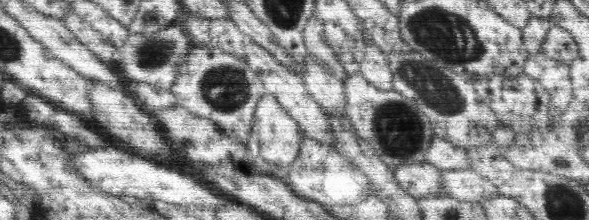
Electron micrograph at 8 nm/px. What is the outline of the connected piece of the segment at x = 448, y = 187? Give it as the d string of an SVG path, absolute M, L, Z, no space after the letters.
M473 168L440 170L441 188L445 193L466 202L479 202L499 195L497 188Z

